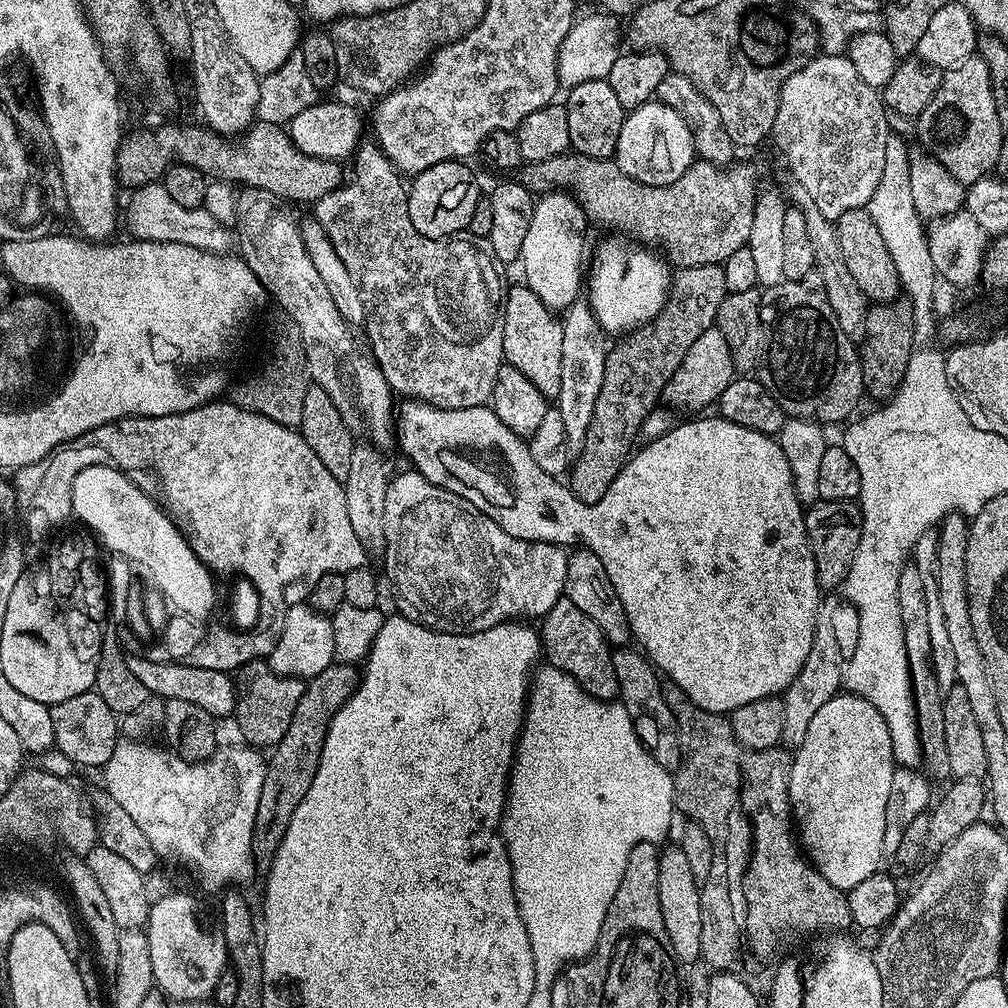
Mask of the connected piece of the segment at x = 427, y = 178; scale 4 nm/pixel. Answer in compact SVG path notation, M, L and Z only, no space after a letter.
M459 159L443 160L411 177L408 209L414 230L426 238L443 240L455 237L472 220L480 204L480 184L476 176Z

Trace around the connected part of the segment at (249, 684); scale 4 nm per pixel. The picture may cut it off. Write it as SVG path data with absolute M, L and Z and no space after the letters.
M267 659L251 660L236 669L234 673L234 683L236 686L236 711L234 721L240 727L240 732L245 741L257 750L271 750L278 742L282 742L282 734L290 726L294 718L294 710L298 710L298 702L304 693L305 681L299 676L283 676L272 669L271 663Z

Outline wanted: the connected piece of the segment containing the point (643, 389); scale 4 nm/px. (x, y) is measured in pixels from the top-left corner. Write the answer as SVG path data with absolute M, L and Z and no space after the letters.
M688 264L673 275L668 301L652 323L627 333L621 344L613 343L609 347L605 377L594 404L594 416L586 431L585 444L570 464L570 487L581 500L600 500L602 494L610 490L610 482L618 478L624 461L637 443L635 440L640 436L643 420L661 403L664 388L674 370L682 366L686 350L690 350L690 345L706 329L715 325L720 303L727 292L721 265Z

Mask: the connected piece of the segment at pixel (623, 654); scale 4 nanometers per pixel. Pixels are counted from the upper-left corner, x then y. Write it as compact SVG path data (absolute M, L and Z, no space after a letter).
M620 646L612 653L614 674L620 687L619 703L626 706L630 718L634 722L634 730L643 742L644 748L658 763L669 770L680 764L680 739L676 729L676 719L662 698L662 680L651 660L636 646Z

